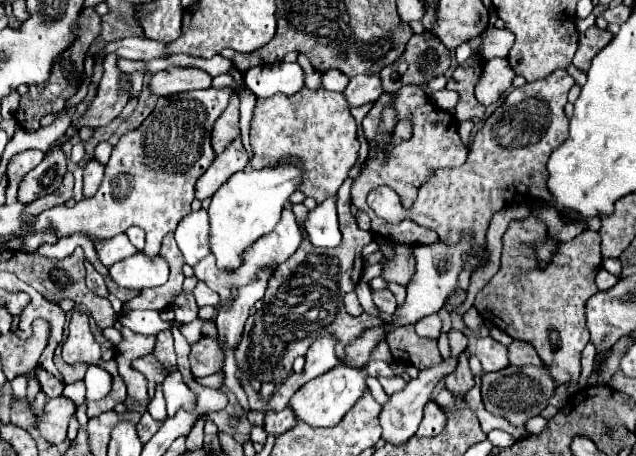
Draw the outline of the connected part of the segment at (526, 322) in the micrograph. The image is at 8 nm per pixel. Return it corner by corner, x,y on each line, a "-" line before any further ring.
539,202
532,208
532,212
524,220
512,220
506,234
504,234
504,250
502,250
502,264
498,274
476,294
474,308
478,314
492,322
496,328
510,334
514,340
522,340
534,346
538,352
542,364
550,368
550,374
554,376
554,384
568,384
568,394
574,394
578,390
578,378
580,378
580,352
590,340
588,326
586,326
586,302
598,292
598,286
594,282
598,270
602,268
602,256
600,256
600,234
586,230
580,236
576,236
572,242
562,242
558,252
554,254
548,268
538,268
536,258
532,254
532,242
546,238
546,224
533,213
538,207
543,207

